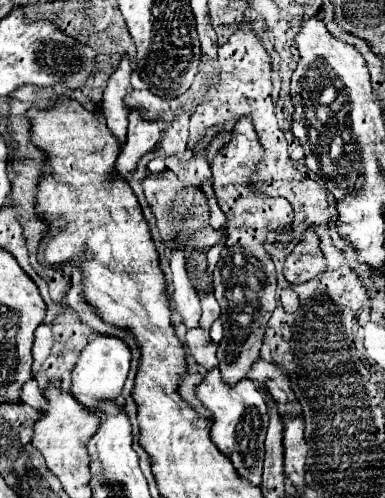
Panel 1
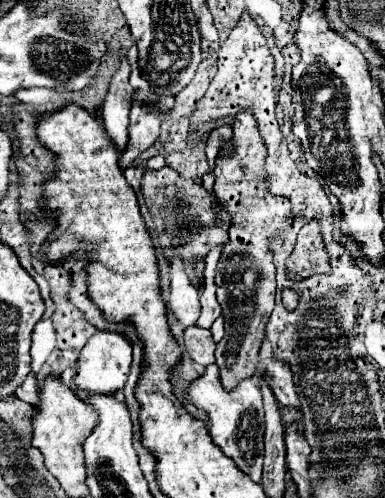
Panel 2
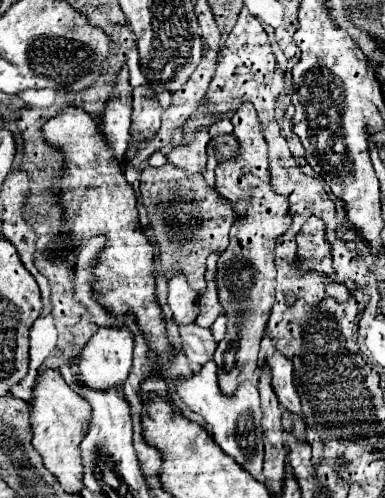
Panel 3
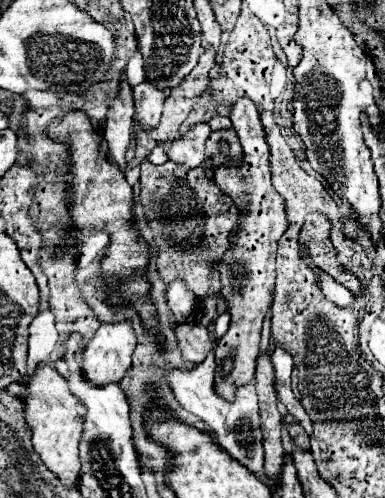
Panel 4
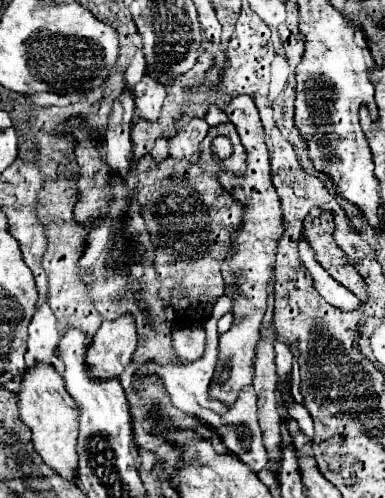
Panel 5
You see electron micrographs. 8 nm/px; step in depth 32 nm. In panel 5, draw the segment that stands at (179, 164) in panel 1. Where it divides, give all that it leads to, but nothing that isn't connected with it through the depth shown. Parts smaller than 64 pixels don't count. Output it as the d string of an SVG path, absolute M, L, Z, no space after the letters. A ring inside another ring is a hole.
M204 118L190 120L178 134L170 140L170 156L178 160L188 160L190 164L196 164L200 160L200 142L206 138L210 126Z

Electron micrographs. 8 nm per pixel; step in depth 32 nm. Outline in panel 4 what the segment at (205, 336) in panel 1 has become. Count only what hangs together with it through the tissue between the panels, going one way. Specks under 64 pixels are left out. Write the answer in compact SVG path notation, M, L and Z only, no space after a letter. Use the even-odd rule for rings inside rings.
M180 324L176 328L178 336L178 348L188 364L200 364L206 360L206 356L212 350L212 340L208 328L202 328L198 324Z

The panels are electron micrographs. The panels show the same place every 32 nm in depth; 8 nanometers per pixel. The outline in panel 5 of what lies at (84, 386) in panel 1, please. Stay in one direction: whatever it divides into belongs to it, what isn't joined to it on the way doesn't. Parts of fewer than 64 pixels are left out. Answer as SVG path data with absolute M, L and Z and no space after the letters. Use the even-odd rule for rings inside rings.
M132 316L102 322L86 350L86 366L94 380L120 378L136 350L136 326Z

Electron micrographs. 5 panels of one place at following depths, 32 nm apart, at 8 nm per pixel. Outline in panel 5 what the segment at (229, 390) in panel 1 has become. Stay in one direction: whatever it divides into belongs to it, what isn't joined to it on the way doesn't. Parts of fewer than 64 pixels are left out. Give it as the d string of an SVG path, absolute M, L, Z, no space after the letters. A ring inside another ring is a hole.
M222 296L218 298L216 306L214 306L214 312L212 312L212 318L206 320L204 328L208 332L208 352L204 352L204 356L196 362L190 362L190 364L166 364L166 366L160 366L156 362L148 362L144 366L146 372L154 372L158 374L162 380L164 380L164 386L172 398L172 402L188 412L188 414L194 414L198 416L204 424L208 424L222 440L222 444L226 446L226 450L230 454L234 454L240 462L248 464L252 472L260 472L268 458L266 458L266 452L264 452L264 444L262 444L262 432L260 432L260 426L258 426L258 416L256 416L256 392L252 386L246 386L240 390L238 394L238 400L228 406L216 398L212 398L208 394L208 386L210 386L210 380L212 380L212 374L214 374L214 366L216 366L216 352L218 352L218 330L216 330L216 322L222 314L230 312L232 310L232 300L228 296Z

